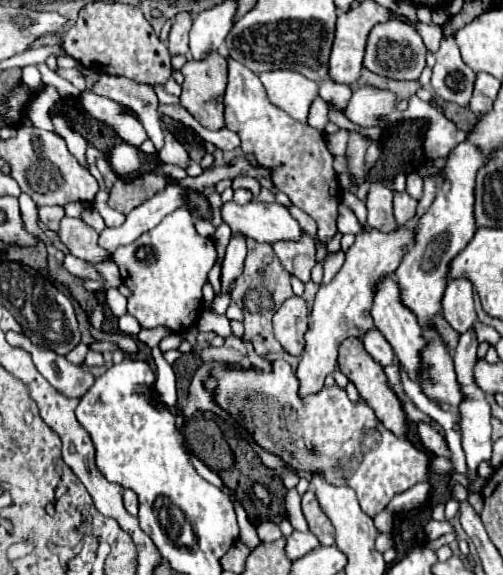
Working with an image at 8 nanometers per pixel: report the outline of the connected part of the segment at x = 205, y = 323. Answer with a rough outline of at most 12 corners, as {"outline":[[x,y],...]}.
{"outline":[[203,312],[199,332],[213,331],[227,338],[232,334],[226,315]]}

